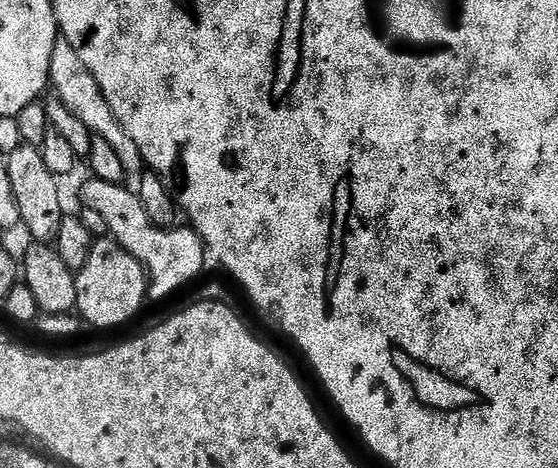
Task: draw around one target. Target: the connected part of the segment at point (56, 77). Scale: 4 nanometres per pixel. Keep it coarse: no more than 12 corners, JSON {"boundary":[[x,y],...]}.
{"boundary":[[64,39],[51,51],[51,89],[126,174],[146,168],[95,75]]}

